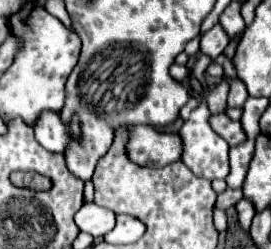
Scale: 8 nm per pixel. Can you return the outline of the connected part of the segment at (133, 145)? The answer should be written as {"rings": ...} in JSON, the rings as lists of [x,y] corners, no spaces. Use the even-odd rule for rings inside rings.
{"rings":[[[137,125],[129,131],[125,143],[129,161],[143,167],[163,167],[179,161],[179,135],[155,131],[149,125]]]}

